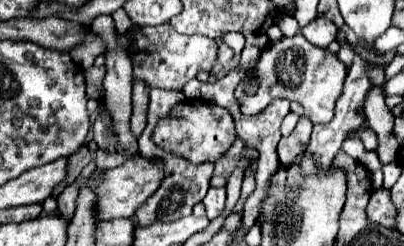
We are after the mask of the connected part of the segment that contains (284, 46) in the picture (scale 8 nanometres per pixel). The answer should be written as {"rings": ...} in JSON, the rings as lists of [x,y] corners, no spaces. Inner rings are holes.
{"rings":[[[302,35],[282,37],[276,43],[270,43],[252,69],[252,83],[256,83],[256,93],[248,95],[248,77],[236,87],[236,99],[240,101],[240,111],[244,115],[260,113],[274,99],[298,101],[304,107],[304,115],[312,123],[328,123],[332,119],[332,107],[342,91],[342,83],[348,69],[344,63],[332,55],[328,49],[320,49],[306,41]]]}

